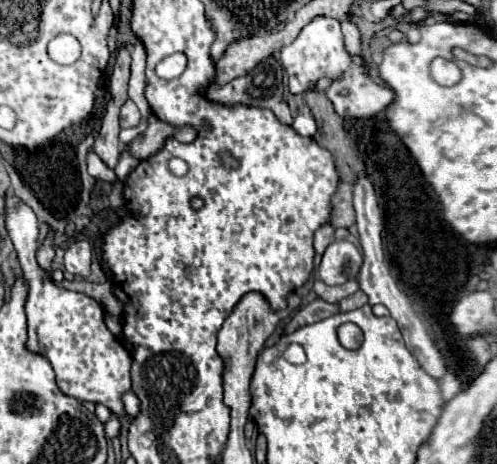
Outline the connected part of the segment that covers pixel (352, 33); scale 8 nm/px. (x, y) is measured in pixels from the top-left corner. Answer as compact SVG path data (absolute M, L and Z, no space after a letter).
M351 21L341 23L341 29L343 29L343 37L345 37L347 49L351 53L359 53L361 51L361 33L359 33L359 29Z

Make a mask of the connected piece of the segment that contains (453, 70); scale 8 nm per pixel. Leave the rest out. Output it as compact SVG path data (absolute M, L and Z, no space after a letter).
M433 59L431 63L431 77L439 85L455 85L461 77L461 69L447 59Z

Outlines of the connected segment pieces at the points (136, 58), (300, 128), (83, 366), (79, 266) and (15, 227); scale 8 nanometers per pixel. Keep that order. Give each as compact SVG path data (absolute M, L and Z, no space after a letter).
M141 43L131 47L131 81L129 81L129 99L133 99L141 111L143 117L149 117L153 111L145 99L145 87L147 87L147 79L145 79L145 49L141 47Z
M305 113L305 115L295 117L293 129L295 129L295 133L299 133L303 137L313 137L317 131L317 125L315 125L315 119L309 113Z
M37 265L27 267L25 277L29 281L29 297L25 303L29 331L25 343L27 351L47 357L55 371L57 387L65 395L77 401L101 403L115 417L125 419L127 413L121 397L131 389L131 357L121 341L115 339L115 335L105 327L103 309L95 299L83 293L55 287L49 281L49 275Z
M75 241L65 251L65 269L73 275L87 277L91 265L91 245L87 241Z
M17 197L5 199L5 205L9 209L7 231L19 253L19 261L37 261L35 253L39 239L39 223L33 209L23 205Z

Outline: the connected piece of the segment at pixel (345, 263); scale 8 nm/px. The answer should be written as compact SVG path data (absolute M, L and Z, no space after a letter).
M333 241L323 253L317 275L327 285L341 285L359 273L359 261L363 261L363 255L353 243Z

